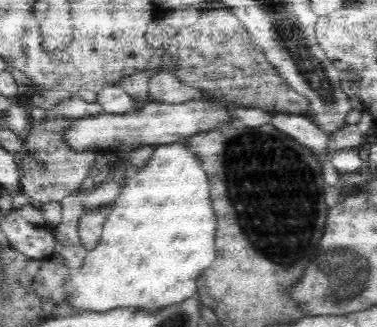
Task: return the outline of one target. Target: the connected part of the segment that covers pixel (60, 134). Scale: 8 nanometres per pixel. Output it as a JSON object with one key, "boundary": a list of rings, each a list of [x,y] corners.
{"boundary":[[[61,116],[51,121],[45,120],[43,123],[32,121],[23,139],[31,158],[19,158],[18,161],[21,192],[41,203],[61,202],[66,196],[76,193],[77,190],[81,191],[81,184],[88,177],[89,168],[96,162],[97,152],[79,153],[73,151],[64,141],[64,130],[75,120],[67,117]]]}

